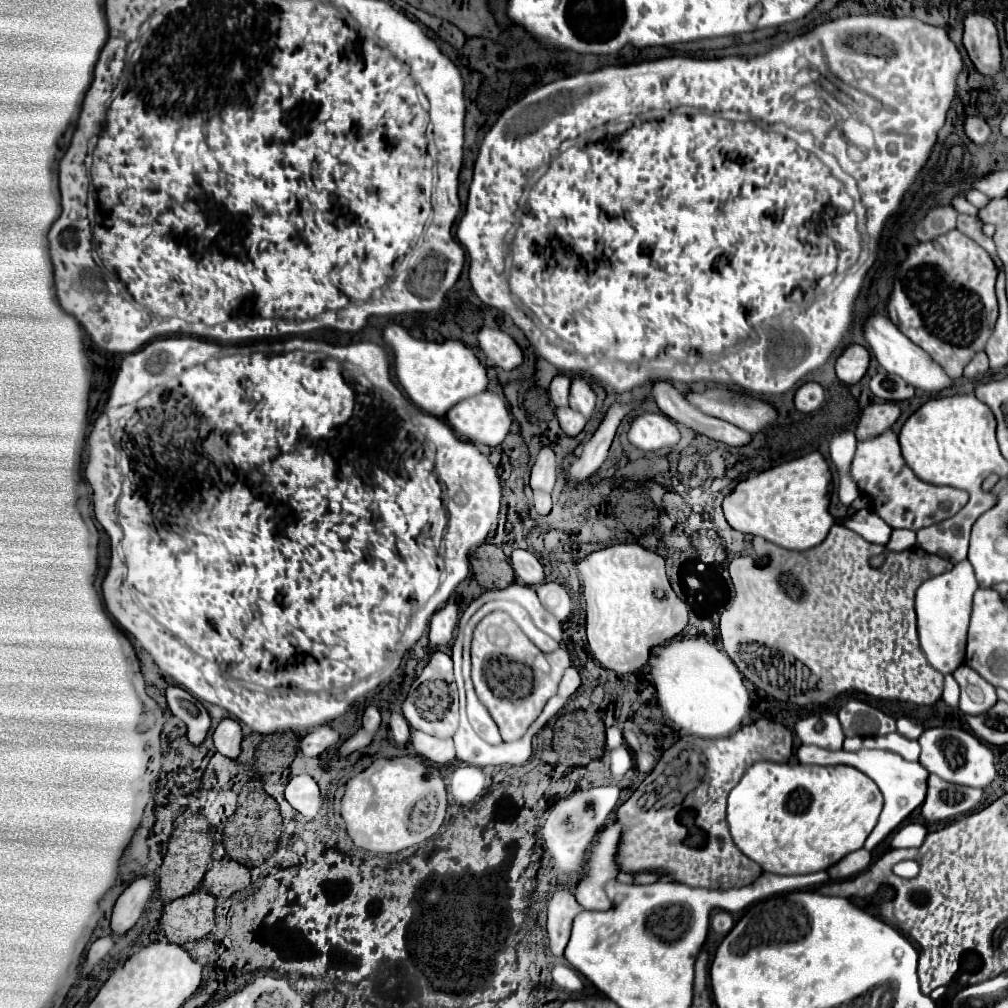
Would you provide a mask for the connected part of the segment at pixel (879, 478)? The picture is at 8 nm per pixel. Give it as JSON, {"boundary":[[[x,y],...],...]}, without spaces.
{"boundary":[[[885,431],[879,437],[857,443],[851,475],[857,481],[861,495],[873,497],[873,511],[879,513],[893,529],[917,531],[935,522],[945,521],[959,513],[969,501],[969,495],[961,489],[929,485],[915,477],[901,455],[899,441],[893,431]]]}

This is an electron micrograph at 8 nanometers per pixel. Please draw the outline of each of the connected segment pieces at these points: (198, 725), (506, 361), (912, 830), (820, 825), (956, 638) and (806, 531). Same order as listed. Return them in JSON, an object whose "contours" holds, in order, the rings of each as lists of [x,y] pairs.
{"contours":[[[[167,685],[165,689],[165,699],[169,711],[179,717],[187,725],[187,737],[193,745],[199,745],[205,739],[205,733],[211,725],[209,713],[201,705],[201,701],[191,699],[191,693],[177,685]]],[[[481,327],[477,333],[479,349],[485,353],[487,361],[493,363],[499,369],[515,369],[523,361],[523,353],[517,347],[517,343],[503,331],[495,331],[489,327]]],[[[907,823],[903,825],[891,839],[891,847],[895,849],[907,849],[907,847],[919,847],[925,839],[927,827],[921,823]]],[[[753,763],[727,797],[727,823],[735,845],[767,873],[805,875],[831,867],[841,857],[863,847],[877,823],[883,797],[877,785],[859,769],[847,765],[801,765],[801,763]]],[[[967,559],[959,561],[951,571],[927,579],[917,589],[915,611],[917,611],[917,631],[919,631],[921,649],[927,661],[943,675],[953,673],[959,665],[963,665],[967,627],[971,615],[971,599],[975,591],[977,591],[977,581],[973,575],[973,567]]],[[[813,451],[741,481],[735,491],[725,497],[723,513],[727,523],[741,533],[765,537],[767,541],[785,549],[805,551],[819,545],[835,523],[827,511],[829,485],[829,465],[819,451]]]]}

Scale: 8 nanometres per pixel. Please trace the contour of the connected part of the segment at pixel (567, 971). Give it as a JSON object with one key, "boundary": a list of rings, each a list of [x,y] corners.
{"boundary":[[[557,965],[553,969],[553,981],[555,981],[555,985],[559,985],[566,991],[579,991],[583,988],[583,981],[581,981],[579,973],[575,973],[571,967],[565,967],[565,965]]]}

